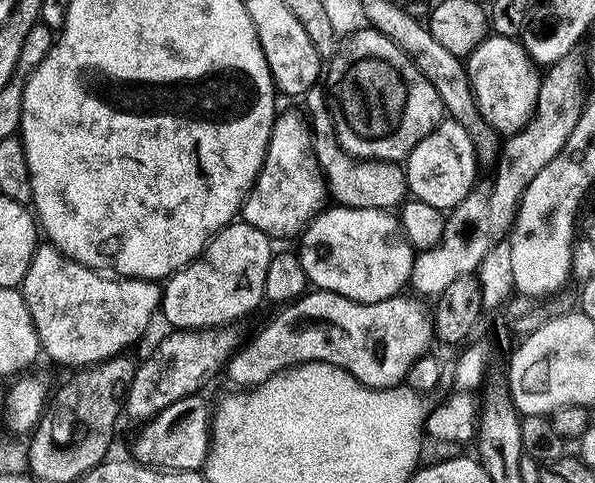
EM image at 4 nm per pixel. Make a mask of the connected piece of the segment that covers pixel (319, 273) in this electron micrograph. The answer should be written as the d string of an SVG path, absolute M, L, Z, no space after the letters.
M333 207L319 212L301 233L300 259L307 281L315 289L335 292L358 304L399 295L407 287L416 255L406 241L399 217L380 208Z

